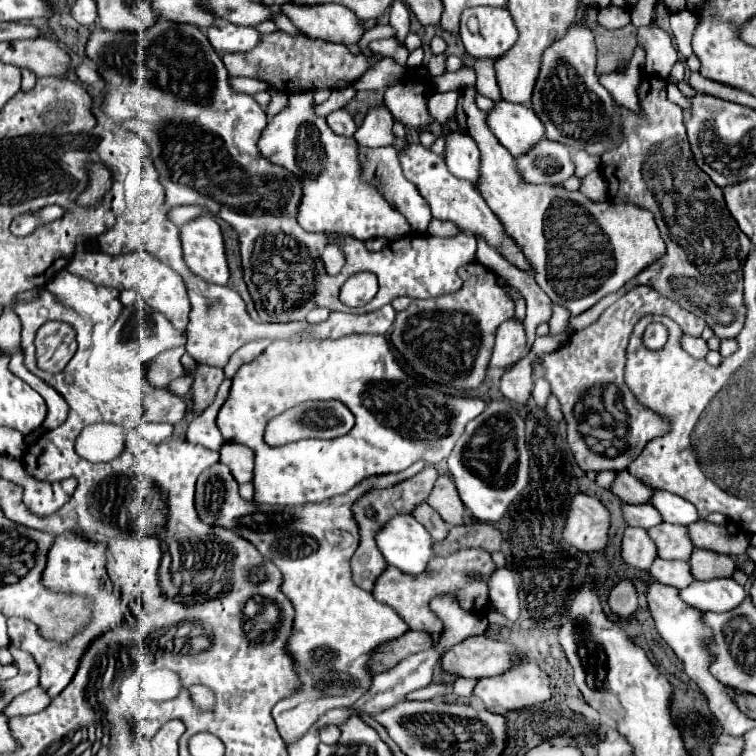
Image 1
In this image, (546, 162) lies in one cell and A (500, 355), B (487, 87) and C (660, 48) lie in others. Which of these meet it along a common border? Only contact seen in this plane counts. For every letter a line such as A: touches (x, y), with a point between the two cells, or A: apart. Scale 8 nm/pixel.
A: apart
B: apart
C: apart

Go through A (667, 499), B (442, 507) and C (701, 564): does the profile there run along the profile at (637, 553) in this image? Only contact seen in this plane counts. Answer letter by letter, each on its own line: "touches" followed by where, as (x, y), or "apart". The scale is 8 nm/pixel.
A: apart
B: apart
C: apart

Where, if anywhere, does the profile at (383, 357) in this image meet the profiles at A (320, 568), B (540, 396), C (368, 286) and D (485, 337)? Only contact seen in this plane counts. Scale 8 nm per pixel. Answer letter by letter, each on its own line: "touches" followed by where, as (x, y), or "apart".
A: touches (341, 493)
B: apart
C: apart
D: touches (438, 388)

